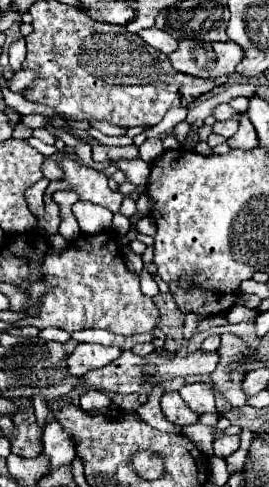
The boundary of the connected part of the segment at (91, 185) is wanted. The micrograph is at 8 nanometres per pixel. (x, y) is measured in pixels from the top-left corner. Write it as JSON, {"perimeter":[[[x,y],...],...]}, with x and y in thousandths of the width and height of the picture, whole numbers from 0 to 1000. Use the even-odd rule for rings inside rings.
{"perimeter":[[[227,318],[227,347],[234,347],[234,368],[264,380],[264,392],[279,392],[301,413],[398,425],[420,437],[442,433],[457,400],[405,388],[398,363],[383,355],[294,339],[279,326],[257,326],[242,318]]]}

